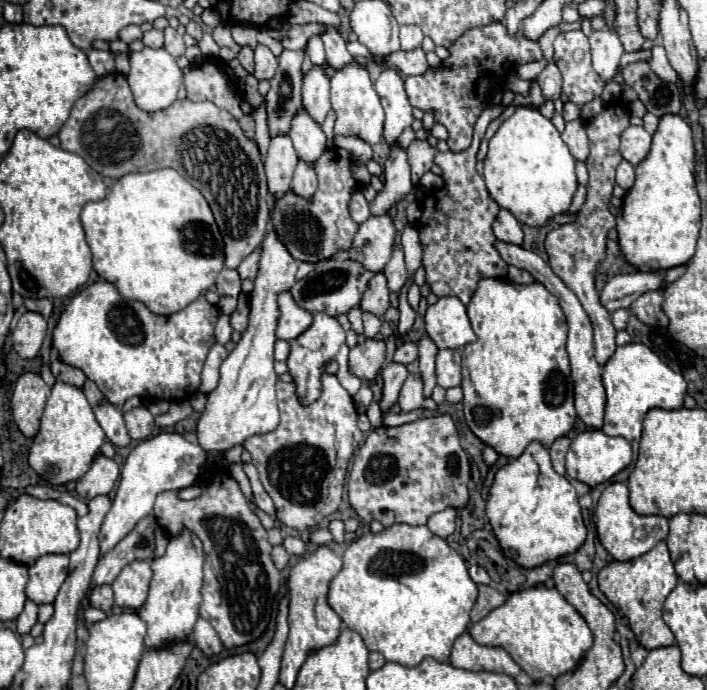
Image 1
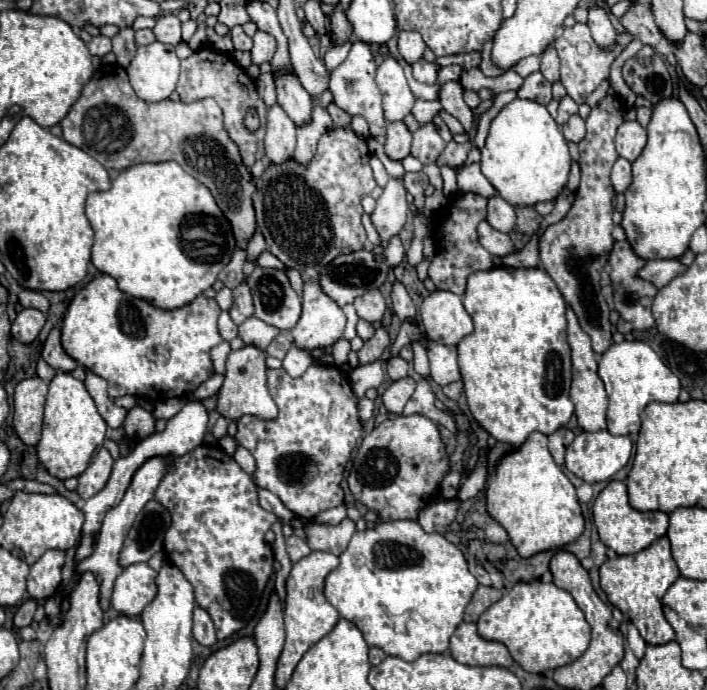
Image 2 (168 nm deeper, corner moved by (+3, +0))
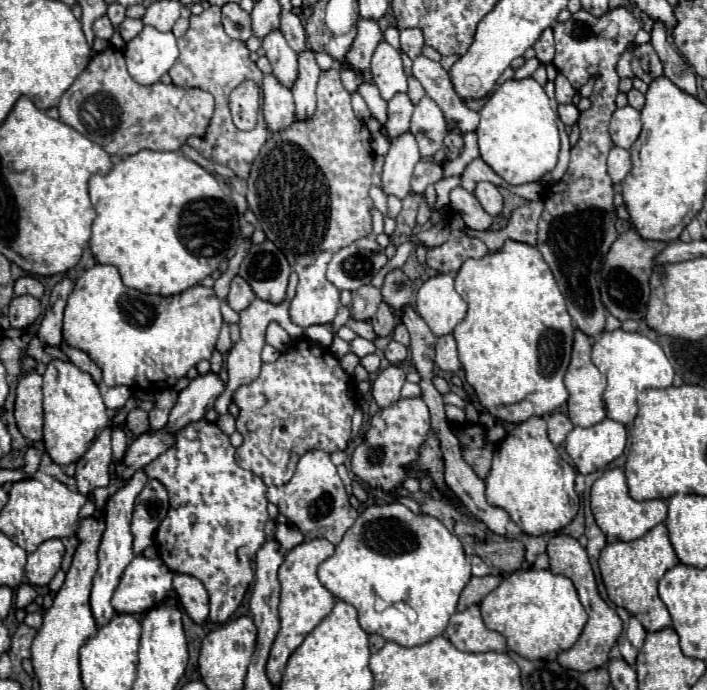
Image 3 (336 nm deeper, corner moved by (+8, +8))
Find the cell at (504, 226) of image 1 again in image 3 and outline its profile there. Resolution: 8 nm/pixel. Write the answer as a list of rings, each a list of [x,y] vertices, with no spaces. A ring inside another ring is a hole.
[[[480,182],[474,190],[478,202],[482,204],[482,208],[490,214],[490,216],[498,216],[502,212],[502,206],[504,206],[504,198],[500,194],[500,190],[490,184],[490,182]]]

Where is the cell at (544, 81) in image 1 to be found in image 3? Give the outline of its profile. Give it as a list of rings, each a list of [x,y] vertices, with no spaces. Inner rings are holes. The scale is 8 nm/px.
[[[546,28],[542,32],[542,36],[538,38],[538,42],[534,44],[536,50],[536,58],[540,60],[540,64],[550,64],[554,60],[554,38],[552,38],[552,28]]]

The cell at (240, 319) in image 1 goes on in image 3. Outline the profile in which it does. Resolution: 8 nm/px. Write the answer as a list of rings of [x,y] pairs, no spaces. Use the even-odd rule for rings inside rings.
[[[234,276],[232,286],[230,286],[230,294],[228,294],[228,298],[226,298],[228,306],[230,306],[234,312],[242,312],[254,298],[256,298],[256,294],[254,294],[252,288],[248,286],[248,282],[242,280],[240,276]]]

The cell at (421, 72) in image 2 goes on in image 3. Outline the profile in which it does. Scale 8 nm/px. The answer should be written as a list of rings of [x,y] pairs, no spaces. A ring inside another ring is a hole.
[[[426,56],[414,58],[414,78],[422,84],[426,94],[442,108],[448,128],[458,126],[462,132],[470,132],[478,128],[478,112],[468,110],[460,96],[454,92],[454,84],[450,80],[450,72],[442,68],[440,62],[428,60]]]

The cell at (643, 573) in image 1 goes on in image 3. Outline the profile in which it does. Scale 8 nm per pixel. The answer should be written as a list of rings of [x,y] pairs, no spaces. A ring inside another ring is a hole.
[[[658,524],[648,534],[644,534],[638,540],[632,542],[614,542],[608,544],[598,558],[600,574],[608,592],[608,598],[620,606],[626,608],[632,616],[636,616],[646,632],[658,632],[670,626],[670,614],[664,606],[664,602],[658,596],[658,582],[664,576],[666,570],[674,568],[678,564],[678,556],[668,540],[668,530],[664,524]]]

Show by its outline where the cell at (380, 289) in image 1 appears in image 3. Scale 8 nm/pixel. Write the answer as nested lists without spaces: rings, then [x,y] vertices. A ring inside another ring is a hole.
[[[366,284],[364,288],[352,292],[352,304],[348,306],[350,316],[356,320],[370,320],[376,314],[376,308],[382,300],[382,292],[372,284]]]

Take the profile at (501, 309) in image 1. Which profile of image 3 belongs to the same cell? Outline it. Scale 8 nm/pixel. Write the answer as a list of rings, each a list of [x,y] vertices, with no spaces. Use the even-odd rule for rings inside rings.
[[[504,244],[500,252],[488,252],[480,260],[466,260],[456,274],[456,292],[468,304],[466,318],[454,328],[458,358],[466,372],[466,382],[474,388],[478,402],[496,420],[512,424],[526,422],[530,416],[544,416],[568,400],[564,374],[572,352],[572,318],[566,312],[564,296],[556,280],[534,246]]]

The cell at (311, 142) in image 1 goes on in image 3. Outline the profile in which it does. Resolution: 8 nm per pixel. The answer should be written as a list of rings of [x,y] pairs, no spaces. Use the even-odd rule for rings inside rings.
[[[278,30],[270,32],[264,38],[262,48],[266,52],[266,58],[272,64],[272,74],[278,78],[282,86],[292,88],[298,78],[298,58],[292,52],[292,48],[288,48],[284,36]]]

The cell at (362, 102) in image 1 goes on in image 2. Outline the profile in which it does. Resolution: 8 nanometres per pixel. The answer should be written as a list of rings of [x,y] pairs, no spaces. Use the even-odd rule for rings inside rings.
[[[355,40],[347,60],[333,70],[331,80],[329,80],[329,90],[333,94],[333,100],[339,108],[343,108],[345,112],[349,112],[351,116],[361,114],[367,122],[369,122],[369,130],[371,130],[371,138],[385,144],[385,130],[387,130],[387,120],[383,116],[383,108],[381,108],[381,90],[377,88],[375,82],[375,54],[371,44],[365,44],[361,40]]]

